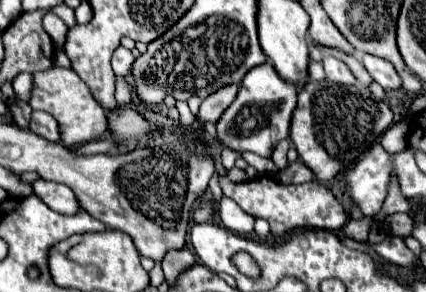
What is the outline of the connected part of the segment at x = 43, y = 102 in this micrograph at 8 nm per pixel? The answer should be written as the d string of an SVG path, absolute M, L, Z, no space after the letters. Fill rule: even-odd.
M53 67L49 71L35 73L33 79L35 85L33 85L33 95L29 105L33 111L45 111L55 117L61 131L61 143L65 147L77 147L87 141L95 141L109 131L105 109L93 99L89 87L79 79L79 75L73 69Z

